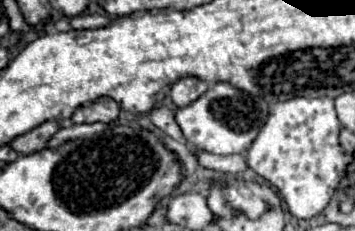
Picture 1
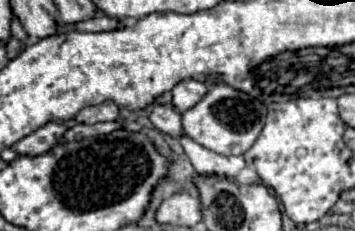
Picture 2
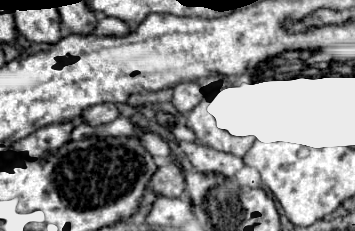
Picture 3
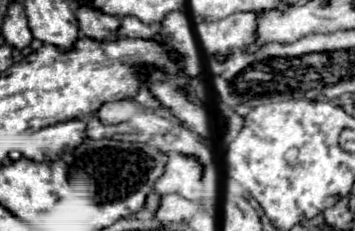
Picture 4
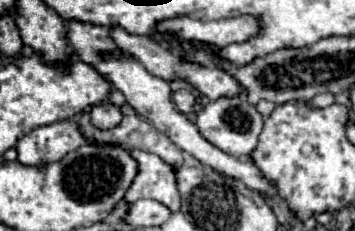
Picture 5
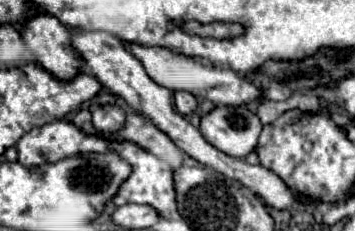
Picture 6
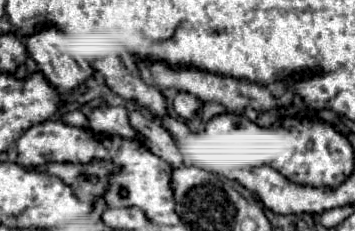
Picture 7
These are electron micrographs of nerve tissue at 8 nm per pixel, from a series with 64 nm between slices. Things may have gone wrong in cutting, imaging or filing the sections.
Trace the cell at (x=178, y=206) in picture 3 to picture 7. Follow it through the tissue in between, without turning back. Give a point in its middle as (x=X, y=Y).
(x=122, y=219)

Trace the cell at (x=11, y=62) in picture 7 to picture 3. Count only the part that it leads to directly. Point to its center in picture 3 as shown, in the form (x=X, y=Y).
(x=4, y=29)

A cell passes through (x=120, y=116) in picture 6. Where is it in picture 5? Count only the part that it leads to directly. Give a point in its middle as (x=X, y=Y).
(x=105, y=116)

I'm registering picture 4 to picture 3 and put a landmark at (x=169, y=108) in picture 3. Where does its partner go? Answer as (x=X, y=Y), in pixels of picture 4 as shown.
(x=193, y=103)

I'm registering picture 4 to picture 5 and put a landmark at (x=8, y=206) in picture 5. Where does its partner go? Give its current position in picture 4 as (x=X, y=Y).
(x=22, y=203)

